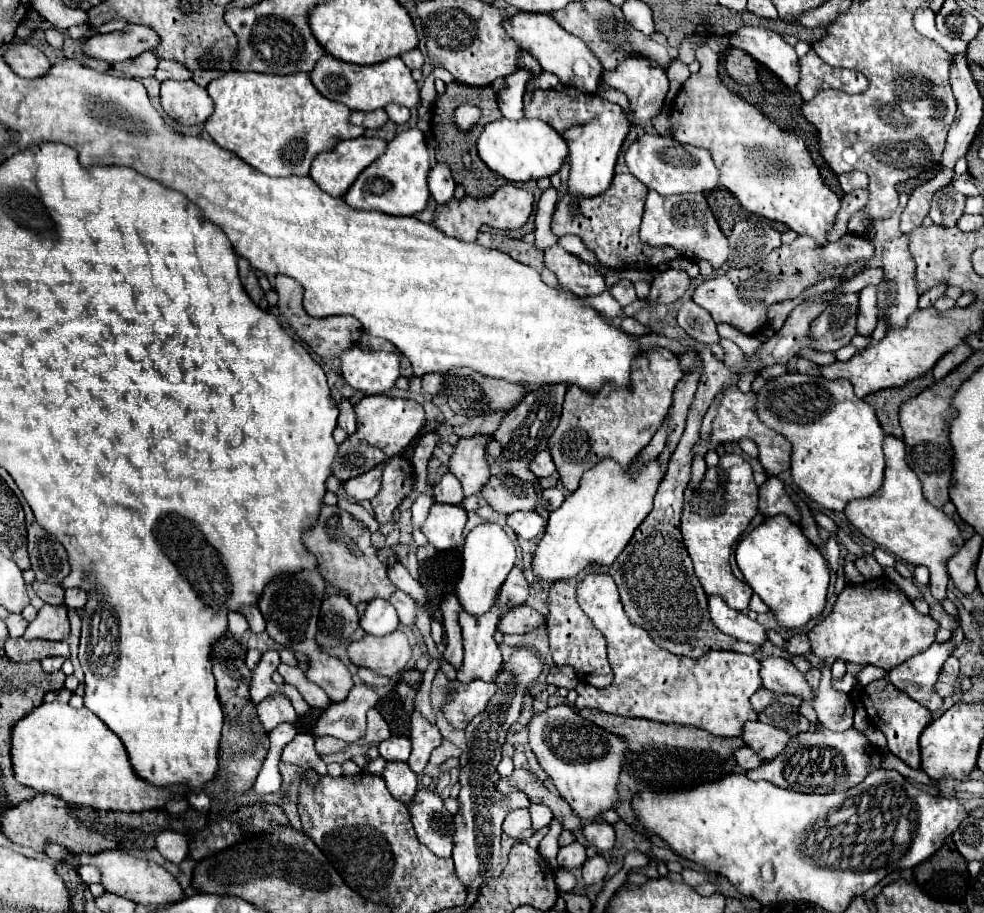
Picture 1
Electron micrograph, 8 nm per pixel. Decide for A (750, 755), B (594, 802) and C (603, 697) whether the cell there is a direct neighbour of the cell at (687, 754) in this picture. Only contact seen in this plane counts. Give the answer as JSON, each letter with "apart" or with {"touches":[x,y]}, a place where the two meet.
{"A":{"touches":[735,757]},"B":{"touches":[625,755]},"C":{"touches":[660,722]}}

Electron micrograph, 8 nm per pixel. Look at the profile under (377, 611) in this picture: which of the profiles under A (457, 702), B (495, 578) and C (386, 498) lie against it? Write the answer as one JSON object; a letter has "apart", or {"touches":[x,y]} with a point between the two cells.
{"A":"apart","B":"apart","C":"apart"}

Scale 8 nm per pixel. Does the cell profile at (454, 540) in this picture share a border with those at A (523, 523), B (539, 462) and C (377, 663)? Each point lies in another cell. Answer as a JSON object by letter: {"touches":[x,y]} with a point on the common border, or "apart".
{"A":"apart","B":"apart","C":"apart"}

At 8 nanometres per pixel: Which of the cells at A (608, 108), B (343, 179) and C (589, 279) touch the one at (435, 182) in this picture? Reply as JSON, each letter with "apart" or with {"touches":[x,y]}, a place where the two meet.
{"A":"apart","B":"apart","C":"apart"}

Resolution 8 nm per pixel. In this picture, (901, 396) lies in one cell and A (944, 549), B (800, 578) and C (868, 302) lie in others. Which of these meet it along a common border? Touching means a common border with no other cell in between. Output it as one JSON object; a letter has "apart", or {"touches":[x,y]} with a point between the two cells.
{"A":{"touches":[894,437]},"B":"apart","C":"apart"}

